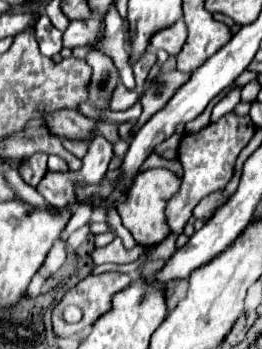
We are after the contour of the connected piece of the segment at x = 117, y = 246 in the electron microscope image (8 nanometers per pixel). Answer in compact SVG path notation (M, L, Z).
M116 236L114 242L110 242L108 246L104 248L96 248L92 258L94 258L94 264L106 264L106 262L116 262L116 264L126 264L126 262L134 262L138 260L138 256L141 256L143 247L137 245L132 250L127 250L122 246L120 238Z

